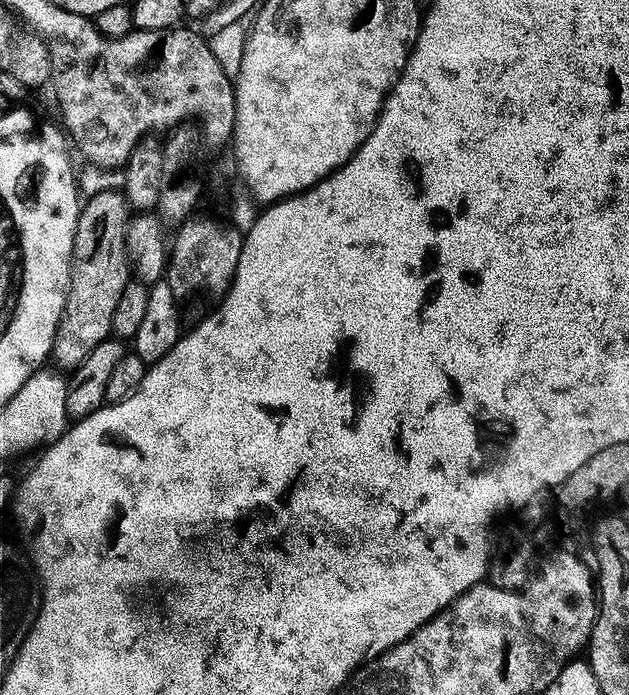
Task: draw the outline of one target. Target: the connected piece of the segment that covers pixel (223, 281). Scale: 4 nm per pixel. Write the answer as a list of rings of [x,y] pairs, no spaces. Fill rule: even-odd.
[[[210,218],[196,221],[186,222],[177,231],[166,282],[179,300],[186,300],[186,297],[200,291],[222,298],[232,288],[236,277],[236,264],[242,251],[241,231]]]

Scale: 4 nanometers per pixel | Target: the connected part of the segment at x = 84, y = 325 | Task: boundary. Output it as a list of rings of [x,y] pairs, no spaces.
[[[113,190],[98,194],[80,205],[80,217],[74,238],[74,254],[72,255],[72,277],[68,287],[68,297],[60,325],[54,338],[51,359],[56,360],[55,367],[60,370],[75,370],[112,336],[114,326],[114,310],[126,292],[126,286],[133,279],[134,272],[130,267],[130,226],[132,215],[136,209],[128,204],[123,193]]]

